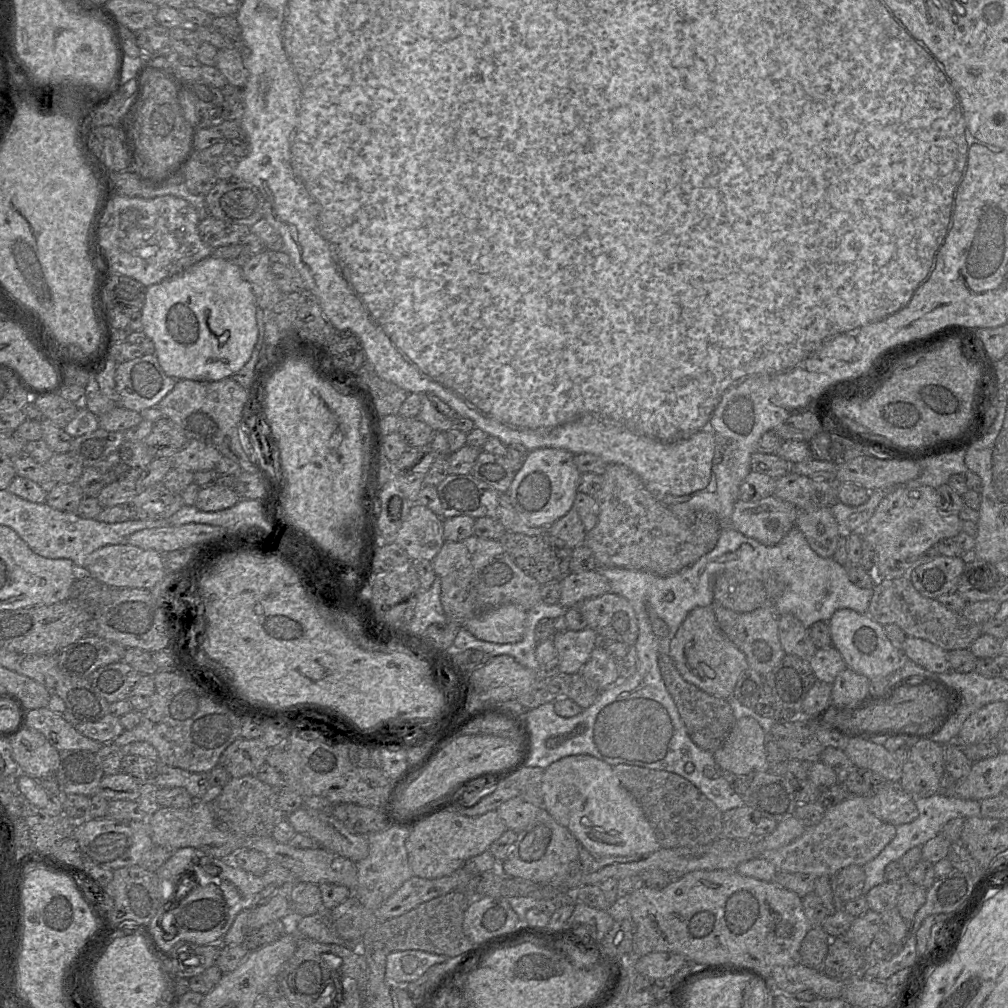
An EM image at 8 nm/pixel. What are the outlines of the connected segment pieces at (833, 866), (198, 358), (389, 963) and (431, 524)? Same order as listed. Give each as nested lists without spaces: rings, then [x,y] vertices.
[[[850,796],[835,806],[827,807],[822,820],[814,826],[805,827],[803,834],[790,844],[778,849],[765,851],[761,857],[757,858],[764,858],[772,863],[777,872],[802,873],[815,877],[829,874],[836,875],[848,866],[864,866],[872,861],[895,838],[896,831],[896,826],[880,820],[869,810],[866,798]]]
[[[214,256],[206,257],[188,269],[160,283],[146,287],[145,304],[141,310],[142,328],[146,337],[155,345],[155,355],[164,372],[176,380],[189,379],[194,381],[218,381],[230,378],[236,374],[251,358],[258,340],[258,325],[256,320],[256,299],[250,283],[244,278],[242,268],[225,259]]]
[[[419,950],[390,952],[386,957],[386,980],[397,985],[408,985],[419,979],[433,965],[449,958]]]
[[[413,503],[410,511],[395,534],[395,543],[401,546],[412,560],[432,560],[444,544],[443,521],[427,507]]]

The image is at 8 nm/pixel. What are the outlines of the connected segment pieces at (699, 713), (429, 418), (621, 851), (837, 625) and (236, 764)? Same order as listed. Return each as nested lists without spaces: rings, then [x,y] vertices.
[[[648,607],[648,615],[652,630],[659,639],[658,665],[660,673],[677,706],[687,733],[699,748],[714,753],[725,744],[731,734],[737,720],[735,711],[728,700],[710,695],[683,679],[670,657],[669,645],[671,640],[668,638],[669,628],[667,624],[656,614],[652,607]]]
[[[421,394],[422,405],[418,417],[434,432],[447,432],[455,427],[458,415],[434,394]]]
[[[579,754],[564,757],[544,770],[542,777],[543,806],[562,826],[577,839],[580,846],[596,857],[632,856],[652,854],[661,846],[647,820],[644,811],[634,796],[622,786],[607,762],[592,755]]]
[[[851,609],[837,610],[828,621],[832,646],[842,655],[846,666],[868,679],[891,677],[904,663],[904,653],[897,649],[884,631],[884,626],[868,614]]]
[[[238,738],[223,752],[218,765],[227,771],[230,778],[253,775],[266,763],[269,749],[261,738]]]

